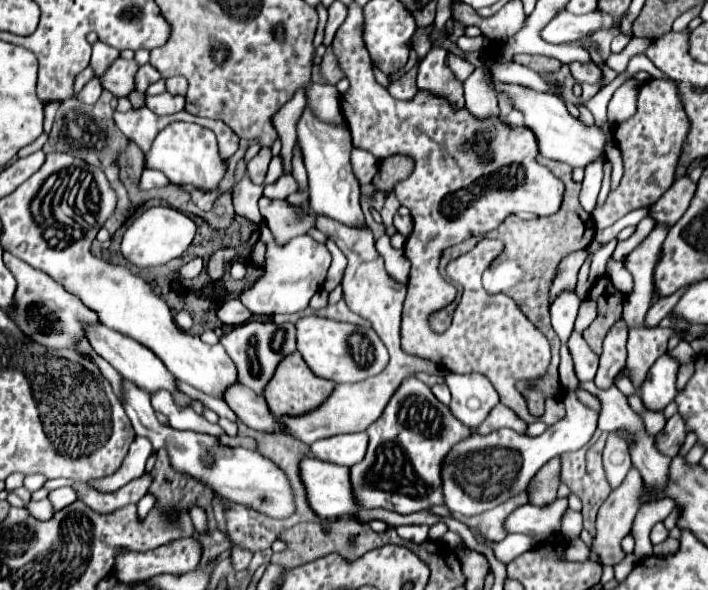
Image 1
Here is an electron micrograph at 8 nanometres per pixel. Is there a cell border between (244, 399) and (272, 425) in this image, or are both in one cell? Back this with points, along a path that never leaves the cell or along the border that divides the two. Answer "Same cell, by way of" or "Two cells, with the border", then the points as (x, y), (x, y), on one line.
Same cell, by way of (259, 423)

